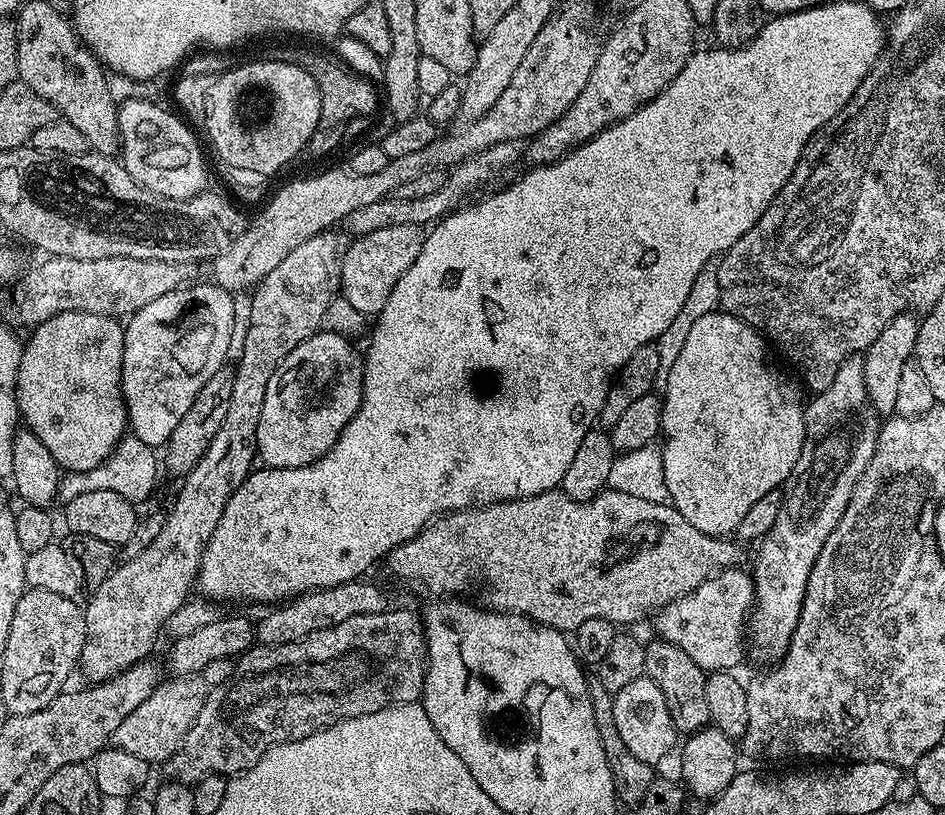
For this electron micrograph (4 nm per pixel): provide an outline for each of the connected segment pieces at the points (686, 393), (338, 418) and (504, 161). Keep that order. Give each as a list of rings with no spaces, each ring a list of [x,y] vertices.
[[[717,310],[710,314],[702,314],[702,318],[698,318],[698,322],[694,322],[694,326],[690,326],[690,334],[686,334],[686,343],[678,353],[674,366],[667,368],[668,383],[662,388],[664,409],[660,415],[660,426],[662,441],[664,440],[662,451],[664,453],[664,473],[666,474],[668,500],[672,507],[679,510],[682,518],[686,518],[686,522],[690,522],[690,526],[702,530],[707,536],[724,538],[735,533],[738,522],[742,522],[742,518],[749,512],[750,506],[754,506],[754,502],[758,502],[758,498],[762,498],[762,494],[777,491],[787,481],[802,454],[805,405],[802,400],[800,404],[801,389],[795,379],[792,381],[786,373],[780,372],[778,365],[772,364],[772,356],[768,353],[768,348],[770,349],[770,344],[764,333],[757,332],[746,321],[738,319],[737,316],[732,316],[729,312]]]
[[[321,330],[315,332],[310,338],[306,338],[306,342],[302,342],[298,346],[294,346],[294,350],[290,350],[290,354],[286,354],[286,358],[282,358],[282,362],[274,370],[274,374],[270,378],[270,386],[266,386],[266,398],[262,401],[262,414],[258,418],[258,430],[256,431],[256,450],[259,459],[270,468],[297,468],[298,466],[306,466],[314,463],[318,458],[322,458],[334,446],[334,442],[338,442],[338,438],[342,434],[342,430],[350,422],[350,418],[354,418],[354,414],[360,409],[362,402],[362,390],[364,389],[364,358],[361,349],[355,348],[356,344],[347,336],[339,336],[336,332]]]
[[[515,140],[510,142],[498,142],[498,146],[490,146],[470,158],[466,158],[461,164],[448,172],[446,182],[442,190],[435,194],[429,194],[427,198],[398,198],[395,194],[387,196],[384,200],[370,202],[370,206],[362,206],[362,210],[354,210],[352,214],[342,221],[343,227],[348,227],[352,231],[353,237],[365,236],[374,230],[382,230],[386,226],[410,226],[418,224],[421,226],[431,226],[444,219],[454,206],[461,203],[460,200],[471,188],[476,188],[479,184],[484,184],[487,180],[495,178],[499,172],[504,172],[512,163],[522,156],[522,148]]]

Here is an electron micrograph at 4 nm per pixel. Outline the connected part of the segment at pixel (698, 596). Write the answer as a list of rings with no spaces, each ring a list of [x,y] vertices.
[[[740,566],[725,568],[723,572],[709,576],[708,580],[699,584],[694,591],[687,592],[682,598],[659,609],[654,616],[655,635],[666,642],[674,642],[678,650],[686,650],[686,654],[690,654],[690,658],[694,658],[694,662],[698,662],[698,666],[706,674],[736,670],[736,667],[744,660],[746,621],[749,619],[755,599],[756,586],[752,582],[751,575]]]

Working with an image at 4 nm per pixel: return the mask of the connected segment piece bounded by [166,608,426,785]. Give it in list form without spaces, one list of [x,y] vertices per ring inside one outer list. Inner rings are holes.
[[[396,608],[374,614],[362,614],[361,617],[346,618],[338,626],[330,626],[326,630],[318,630],[298,642],[289,644],[260,644],[253,646],[235,661],[232,676],[226,682],[215,685],[209,691],[206,702],[202,710],[198,712],[198,718],[194,726],[186,734],[180,749],[166,761],[168,776],[173,780],[179,780],[181,784],[197,784],[202,778],[207,776],[222,776],[231,778],[240,775],[241,772],[250,770],[270,750],[275,744],[285,744],[306,738],[318,730],[328,728],[332,724],[342,722],[346,718],[358,718],[362,714],[374,714],[378,710],[388,708],[392,704],[415,704],[424,694],[424,665],[426,663],[426,645],[424,643],[424,622],[419,615],[415,616],[408,608]]]

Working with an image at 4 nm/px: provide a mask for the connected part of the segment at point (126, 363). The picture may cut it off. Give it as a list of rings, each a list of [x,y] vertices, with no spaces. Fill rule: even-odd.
[[[211,282],[190,284],[175,288],[170,294],[162,294],[162,298],[154,298],[154,302],[146,302],[146,306],[142,306],[142,310],[133,312],[131,316],[127,317],[124,324],[122,394],[124,395],[124,405],[128,411],[128,428],[135,439],[146,442],[154,450],[167,445],[170,434],[174,434],[174,429],[178,426],[178,422],[182,422],[186,410],[190,410],[194,398],[198,398],[198,390],[202,390],[202,386],[206,386],[206,382],[210,382],[210,378],[214,378],[218,369],[225,367],[226,361],[224,359],[228,356],[228,347],[232,344],[232,331],[236,328],[236,304],[232,301],[235,300],[233,293],[227,292],[224,288],[220,288],[217,284]]]

